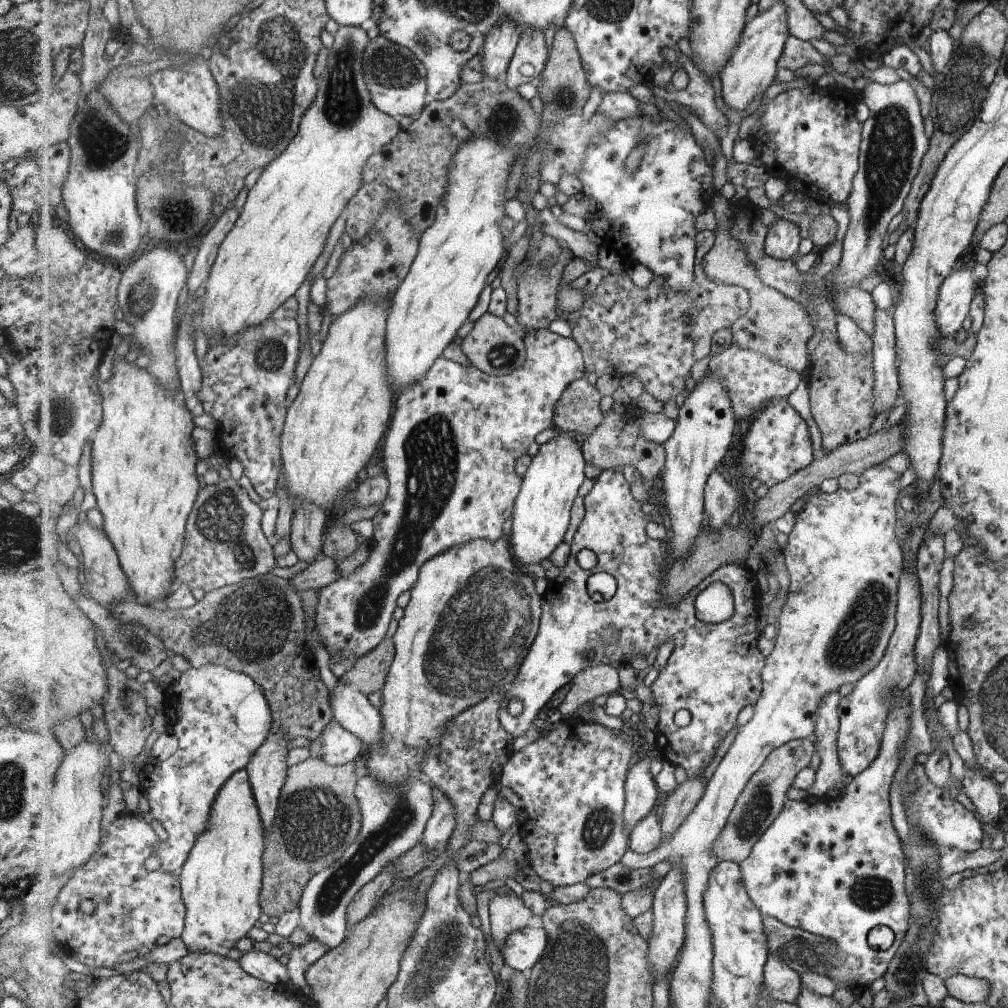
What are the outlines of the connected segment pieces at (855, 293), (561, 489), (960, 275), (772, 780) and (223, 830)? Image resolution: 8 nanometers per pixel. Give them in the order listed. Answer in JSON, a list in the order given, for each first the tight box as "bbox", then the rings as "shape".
[{"bbox":[834,287,877,337],"shape":[[[858,287],[845,290],[843,293],[839,290],[834,295],[834,306],[839,313],[850,316],[873,337],[877,306],[869,292]]]},{"bbox":[509,430,585,564],"shape":[[[556,430],[555,436],[549,442],[540,446],[538,453],[532,459],[523,476],[520,495],[517,497],[509,540],[514,558],[523,564],[541,564],[543,560],[551,558],[551,554],[559,548],[559,544],[565,540],[565,534],[569,530],[571,522],[571,508],[577,498],[577,492],[581,484],[585,482],[585,458],[581,450],[581,441],[573,440],[573,436],[564,431]]]},{"bbox":[935,263,977,338],"shape":[[[959,263],[948,274],[937,292],[935,324],[941,338],[955,336],[967,316],[969,302],[975,294],[977,279],[969,266]]]},{"bbox":[713,739,816,863],"shape":[[[797,739],[776,748],[769,755],[760,770],[751,776],[749,784],[745,785],[743,794],[737,798],[737,804],[720,838],[713,844],[713,856],[720,861],[735,861],[740,863],[747,860],[755,843],[772,826],[775,819],[781,814],[785,801],[788,799],[788,790],[795,782],[797,774],[811,764],[811,758],[816,752],[816,744],[808,739]]]},{"bbox":[179,769,266,956],"shape":[[[240,769],[220,790],[209,828],[197,839],[179,875],[187,908],[182,938],[190,952],[227,956],[257,924],[264,913],[261,893],[266,877],[266,835],[249,771]]]}]

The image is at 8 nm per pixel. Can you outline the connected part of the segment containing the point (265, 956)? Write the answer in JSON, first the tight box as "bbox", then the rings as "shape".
{"bbox":[239,951,291,987],"shape":[[[249,951],[239,959],[241,966],[245,972],[261,978],[265,982],[281,984],[282,986],[290,987],[291,975],[287,966],[281,964],[277,958],[273,958],[271,954],[260,951]]]}

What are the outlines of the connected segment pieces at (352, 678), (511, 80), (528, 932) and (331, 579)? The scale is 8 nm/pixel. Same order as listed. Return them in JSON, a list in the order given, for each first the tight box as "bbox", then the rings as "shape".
[{"bbox":[341,637,395,692],"shape":[[[388,637],[375,648],[360,658],[351,668],[341,676],[345,684],[355,684],[359,690],[382,692],[386,684],[391,665],[395,660],[395,640]]]},{"bbox":[506,29,550,90],"shape":[[[526,29],[522,33],[506,73],[509,88],[515,90],[521,84],[532,83],[545,70],[550,51],[545,42],[544,31]]]},{"bbox":[501,926,549,972],"shape":[[[526,926],[521,930],[515,930],[512,936],[507,938],[507,944],[501,953],[509,967],[522,972],[535,967],[548,946],[549,934],[545,927]]]},{"bbox":[289,556,341,592],"shape":[[[321,556],[307,565],[301,572],[289,578],[297,592],[327,588],[341,578],[339,568],[331,557]]]}]

